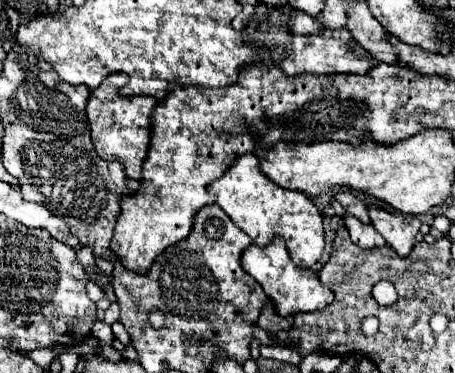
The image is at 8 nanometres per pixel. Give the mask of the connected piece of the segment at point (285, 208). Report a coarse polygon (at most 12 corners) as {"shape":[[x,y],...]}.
{"shape":[[255,154],[207,190],[257,246],[283,236],[297,266],[325,246],[321,212],[275,186]]}

